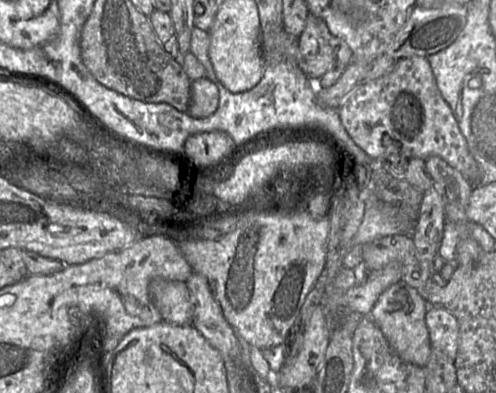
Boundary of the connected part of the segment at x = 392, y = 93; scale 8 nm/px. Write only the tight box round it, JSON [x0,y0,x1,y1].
[338,55,480,185]

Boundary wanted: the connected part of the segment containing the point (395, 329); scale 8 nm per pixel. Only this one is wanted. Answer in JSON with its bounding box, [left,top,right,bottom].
[370,281,432,367]

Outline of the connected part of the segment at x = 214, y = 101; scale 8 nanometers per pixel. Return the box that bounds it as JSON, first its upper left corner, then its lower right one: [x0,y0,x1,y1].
[187,78,219,118]

